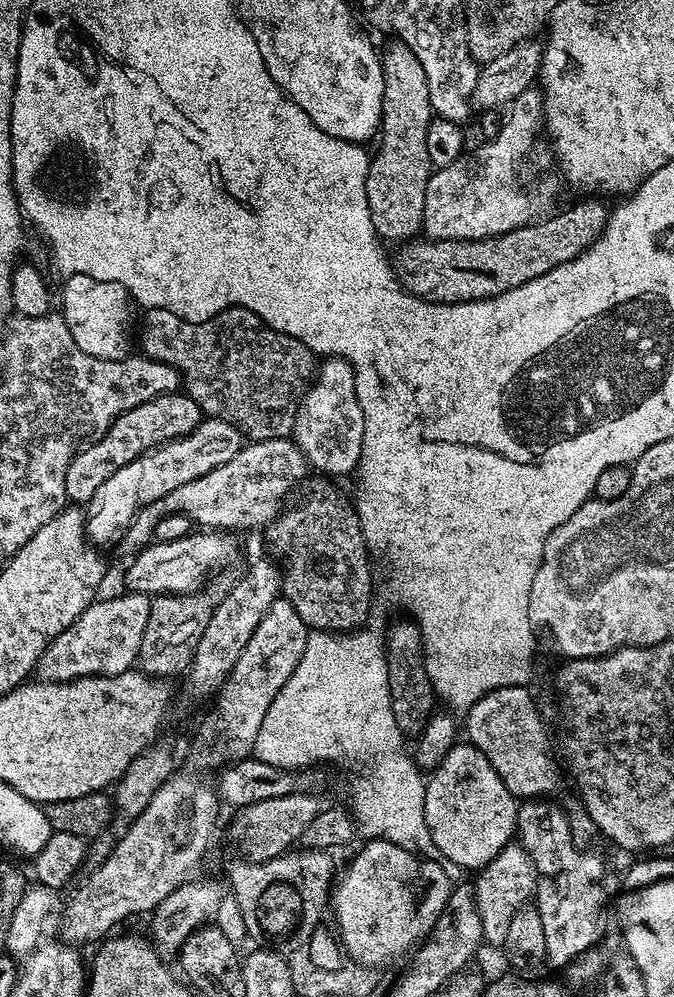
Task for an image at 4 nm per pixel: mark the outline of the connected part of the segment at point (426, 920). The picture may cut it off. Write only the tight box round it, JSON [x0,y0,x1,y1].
[330,840,454,970]

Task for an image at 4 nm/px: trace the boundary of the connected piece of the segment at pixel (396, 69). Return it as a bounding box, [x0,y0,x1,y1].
[366,42,434,242]

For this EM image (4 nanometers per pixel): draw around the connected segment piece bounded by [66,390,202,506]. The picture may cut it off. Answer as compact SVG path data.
M180 390L165 392L163 396L155 396L152 400L142 402L138 406L120 413L112 421L107 431L96 438L101 438L101 440L93 439L91 441L91 443L93 442L92 448L82 449L83 447L81 447L73 455L70 466L66 470L67 499L80 506L87 505L89 498L94 494L94 490L98 490L98 486L102 486L102 482L106 482L106 478L110 478L112 471L120 468L126 462L130 462L135 456L147 452L148 449L157 444L191 432L201 419L202 413L196 400Z

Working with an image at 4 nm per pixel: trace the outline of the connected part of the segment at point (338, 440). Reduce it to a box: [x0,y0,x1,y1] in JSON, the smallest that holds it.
[290,356,364,476]

